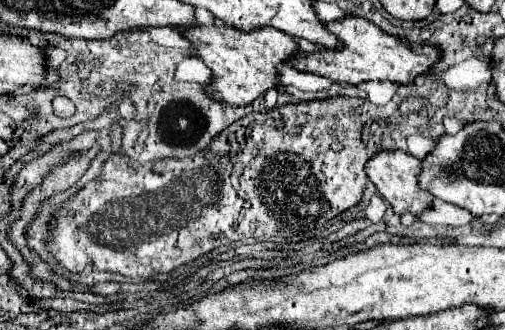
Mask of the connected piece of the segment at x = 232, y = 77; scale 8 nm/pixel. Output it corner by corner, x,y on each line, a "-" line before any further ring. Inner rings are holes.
194,24
190,30
184,30
182,36
192,44
196,58
200,58
212,70
212,80
204,86
206,96
230,106
248,106
268,88
276,88
276,66
288,60
298,48
292,36
272,26
244,32
226,24

